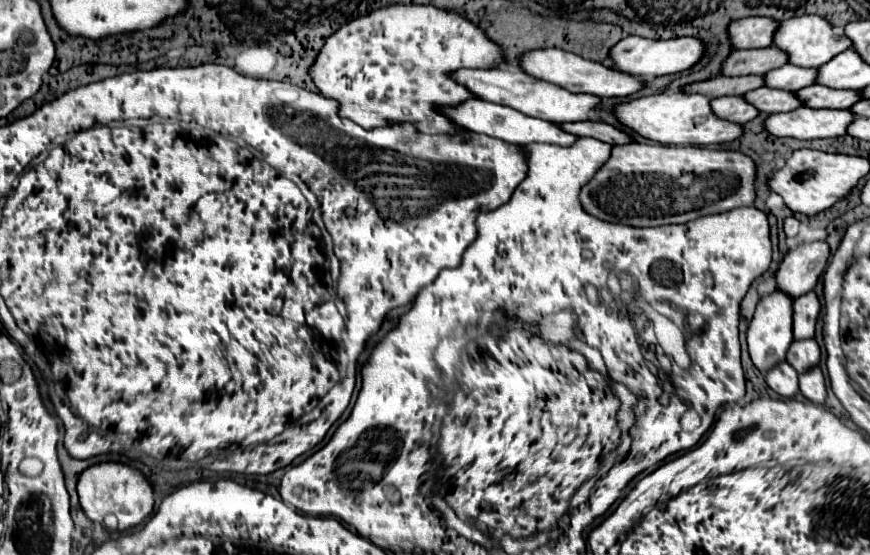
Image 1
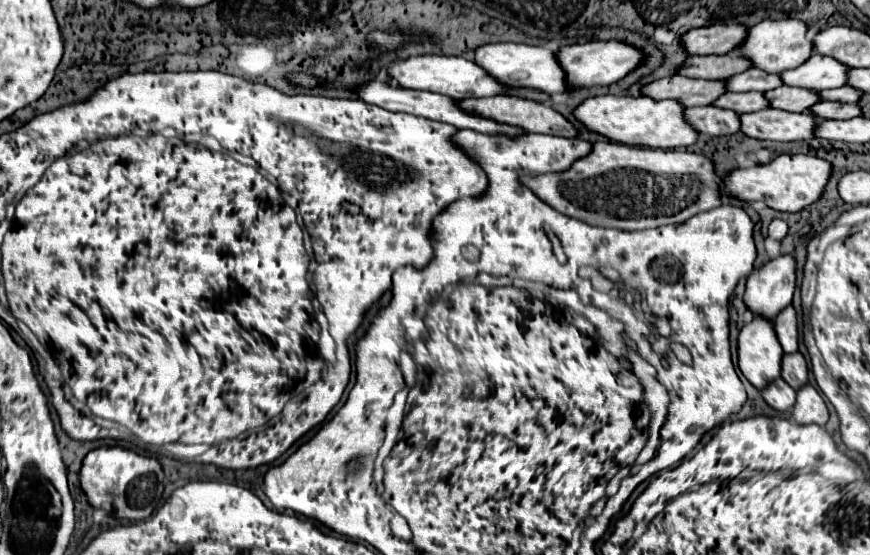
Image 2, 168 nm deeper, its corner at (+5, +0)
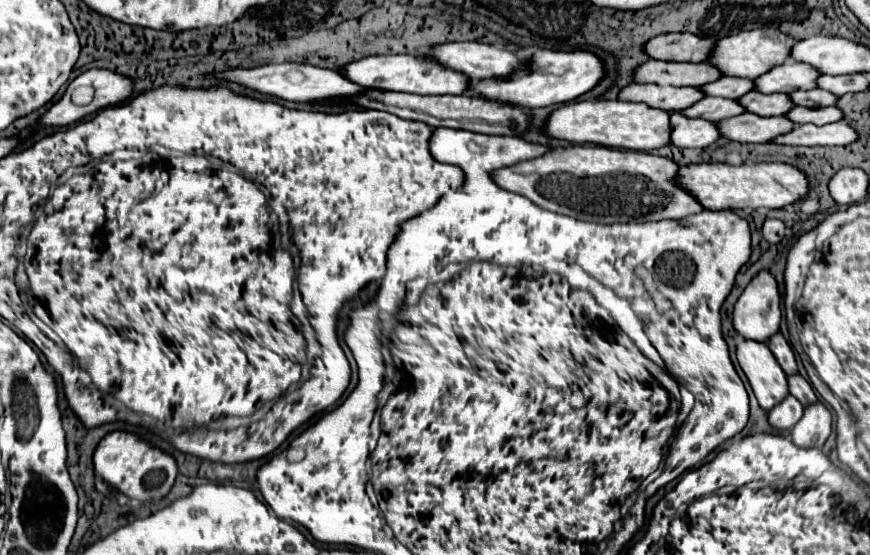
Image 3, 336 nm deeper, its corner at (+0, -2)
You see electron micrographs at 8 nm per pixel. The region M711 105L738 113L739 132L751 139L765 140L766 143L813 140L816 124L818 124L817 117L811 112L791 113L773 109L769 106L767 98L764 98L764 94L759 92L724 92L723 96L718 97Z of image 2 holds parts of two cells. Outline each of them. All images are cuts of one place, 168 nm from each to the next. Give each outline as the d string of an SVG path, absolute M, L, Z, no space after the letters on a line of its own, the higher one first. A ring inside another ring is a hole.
M724 92L723 96L718 97L711 105L716 108L730 109L738 113L738 116L767 109L769 106L767 98L759 92Z
M767 109L739 116L740 130L746 137L769 142L795 142L813 140L818 119L815 114L791 113L780 109Z

